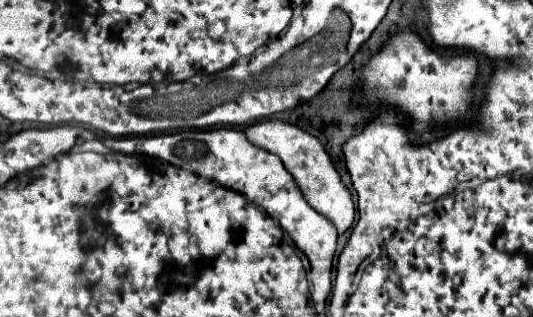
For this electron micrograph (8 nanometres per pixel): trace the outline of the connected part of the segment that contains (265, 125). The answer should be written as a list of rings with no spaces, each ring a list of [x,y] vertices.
[[[256,120],[250,126],[244,128],[246,138],[254,144],[260,146],[272,154],[276,154],[286,170],[292,174],[292,178],[296,180],[300,192],[304,194],[306,202],[318,210],[320,214],[324,214],[338,230],[338,234],[344,234],[352,224],[354,224],[354,202],[350,192],[346,190],[346,186],[342,184],[330,156],[326,154],[326,150],[322,148],[320,140],[314,138],[312,134],[304,132],[302,128],[288,124],[284,120]]]

